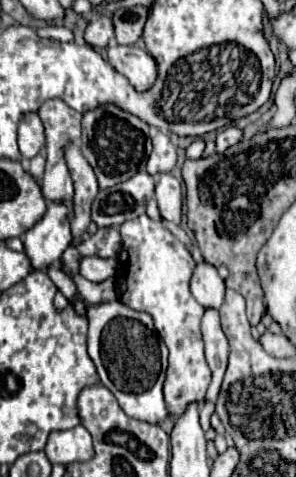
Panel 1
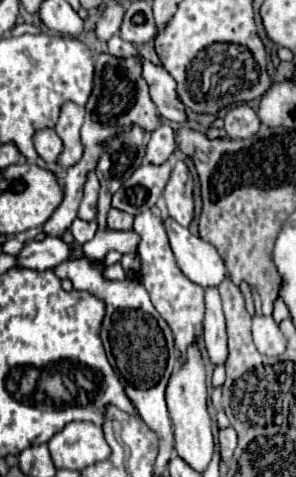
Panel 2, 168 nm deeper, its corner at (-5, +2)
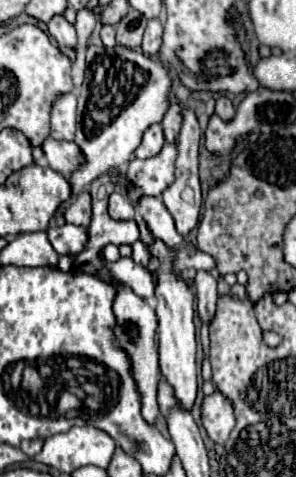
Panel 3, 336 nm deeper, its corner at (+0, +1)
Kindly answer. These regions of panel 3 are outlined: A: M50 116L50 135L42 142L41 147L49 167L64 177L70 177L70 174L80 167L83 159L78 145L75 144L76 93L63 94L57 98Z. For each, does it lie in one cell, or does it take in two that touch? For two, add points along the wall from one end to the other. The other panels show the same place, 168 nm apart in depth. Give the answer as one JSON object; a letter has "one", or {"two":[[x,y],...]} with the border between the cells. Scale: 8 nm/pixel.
{"A":{"two":[[48,135],[56,139],[74,141]]}}

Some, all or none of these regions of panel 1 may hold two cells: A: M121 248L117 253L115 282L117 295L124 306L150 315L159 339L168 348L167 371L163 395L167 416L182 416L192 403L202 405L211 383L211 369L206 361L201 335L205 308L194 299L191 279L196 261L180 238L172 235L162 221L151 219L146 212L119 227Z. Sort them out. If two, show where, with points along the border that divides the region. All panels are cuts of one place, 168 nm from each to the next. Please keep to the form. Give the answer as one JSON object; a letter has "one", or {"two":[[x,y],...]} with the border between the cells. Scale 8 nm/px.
{"A":"one"}

